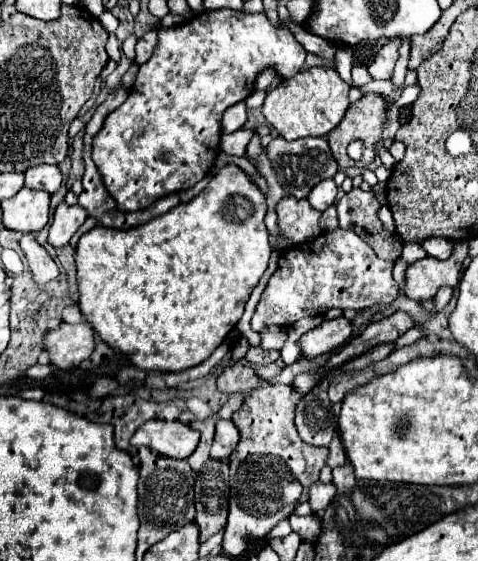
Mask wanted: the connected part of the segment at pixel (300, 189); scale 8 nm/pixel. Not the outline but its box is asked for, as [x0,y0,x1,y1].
[265,137,339,199]

